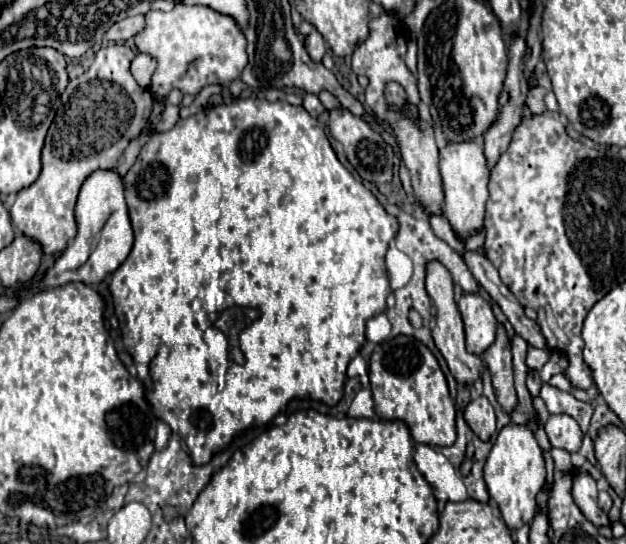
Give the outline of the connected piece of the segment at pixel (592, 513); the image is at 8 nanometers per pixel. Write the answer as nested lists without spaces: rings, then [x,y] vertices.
[[[584,472],[578,474],[572,482],[572,498],[582,510],[582,514],[596,526],[608,526],[610,520],[608,516],[598,508],[598,490],[596,490],[596,480]]]

